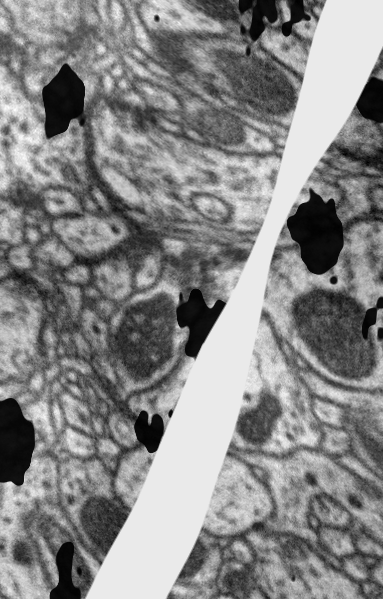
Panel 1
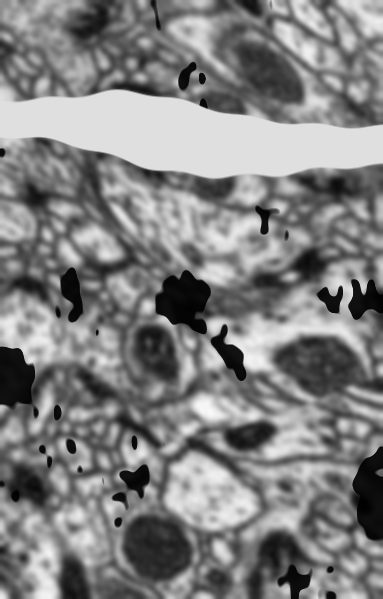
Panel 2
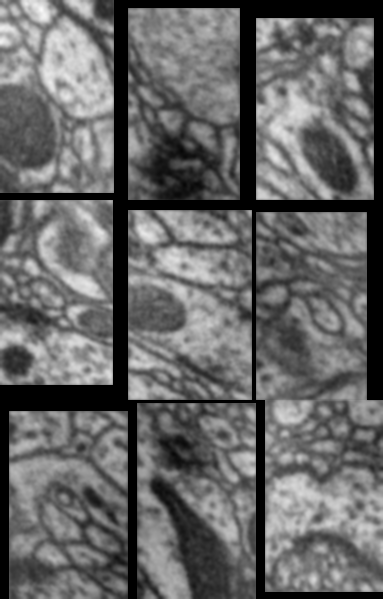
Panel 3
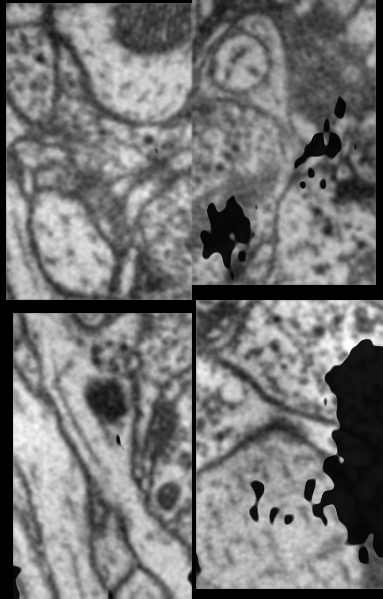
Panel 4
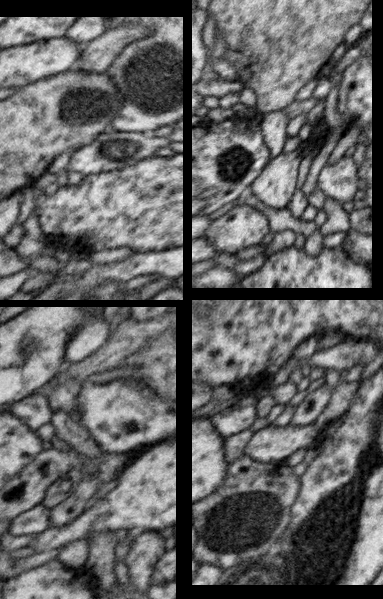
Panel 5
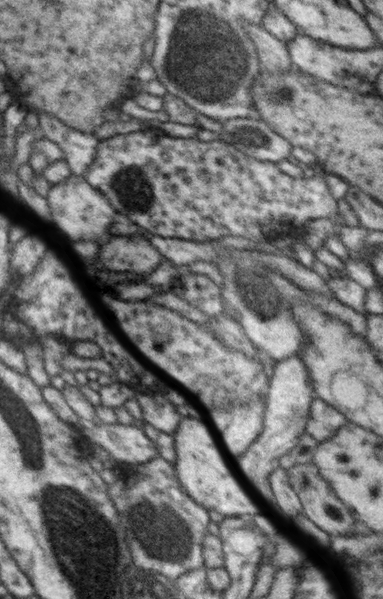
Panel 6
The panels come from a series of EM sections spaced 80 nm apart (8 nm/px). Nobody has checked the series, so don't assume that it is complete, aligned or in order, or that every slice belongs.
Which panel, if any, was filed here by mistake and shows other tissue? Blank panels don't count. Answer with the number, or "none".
4

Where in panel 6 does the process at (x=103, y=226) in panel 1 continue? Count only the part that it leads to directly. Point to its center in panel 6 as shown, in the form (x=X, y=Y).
(x=83, y=213)

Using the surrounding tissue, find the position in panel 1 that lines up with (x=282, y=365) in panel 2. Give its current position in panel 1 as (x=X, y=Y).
(x=307, y=324)

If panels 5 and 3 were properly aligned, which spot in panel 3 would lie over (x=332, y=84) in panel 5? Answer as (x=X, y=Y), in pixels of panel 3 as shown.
(x=150, y=116)

